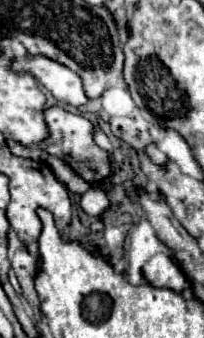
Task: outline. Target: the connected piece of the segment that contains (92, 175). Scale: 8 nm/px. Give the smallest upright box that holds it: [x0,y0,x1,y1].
[40,107,112,185]

